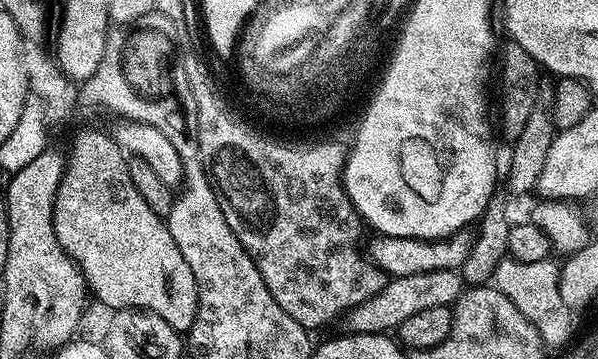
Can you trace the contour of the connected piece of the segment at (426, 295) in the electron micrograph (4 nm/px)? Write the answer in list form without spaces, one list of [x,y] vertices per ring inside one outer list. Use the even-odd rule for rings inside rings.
[[[434,271],[417,273],[413,277],[392,278],[387,287],[381,289],[381,293],[361,301],[346,312],[346,330],[352,335],[382,335],[394,332],[401,325],[401,321],[413,317],[413,313],[421,313],[421,309],[451,307],[464,290],[465,284],[459,271]]]

